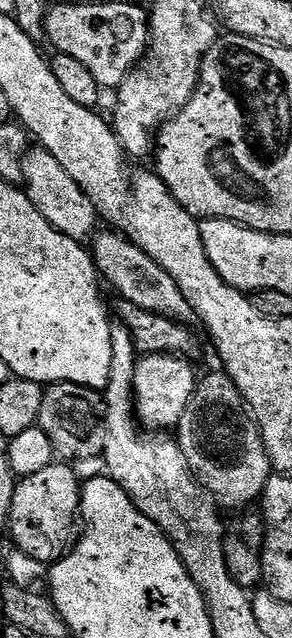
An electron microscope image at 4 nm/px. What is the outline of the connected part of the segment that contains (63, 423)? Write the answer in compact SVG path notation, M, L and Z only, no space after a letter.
M49 384L44 388L38 427L50 438L57 457L68 462L96 460L104 455L107 413L103 395L97 389L81 384Z

